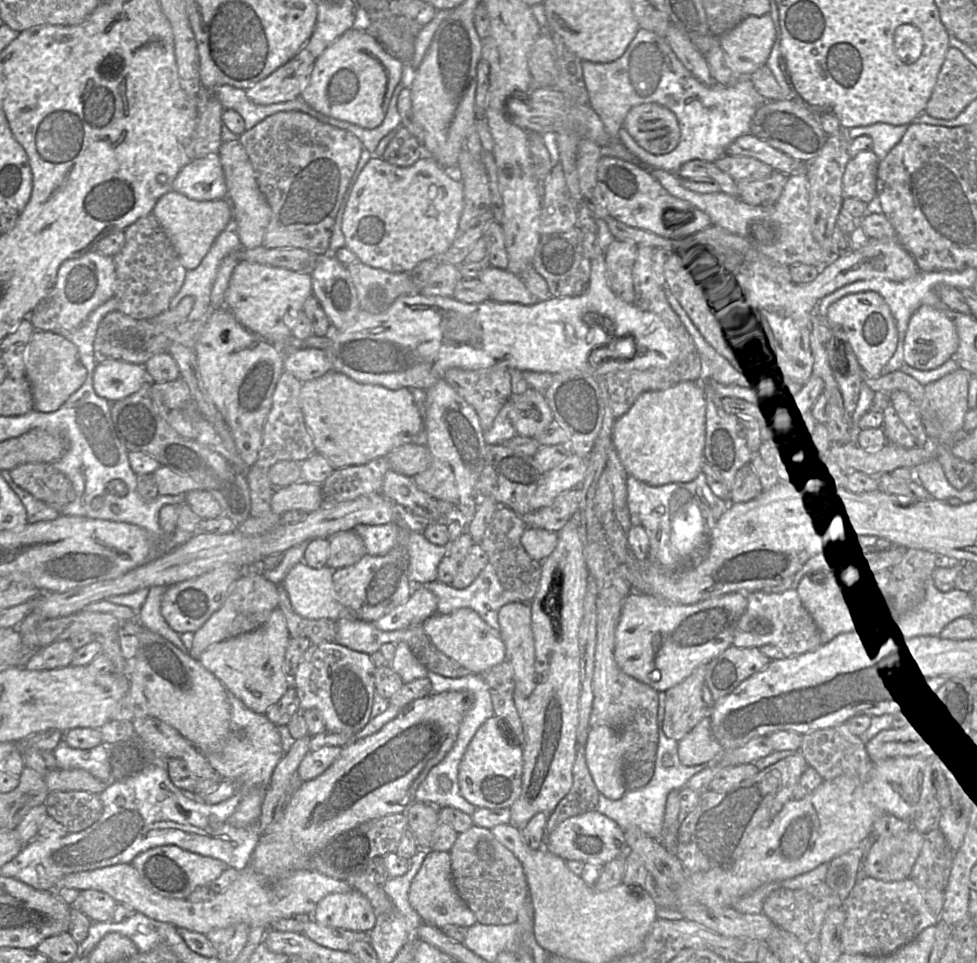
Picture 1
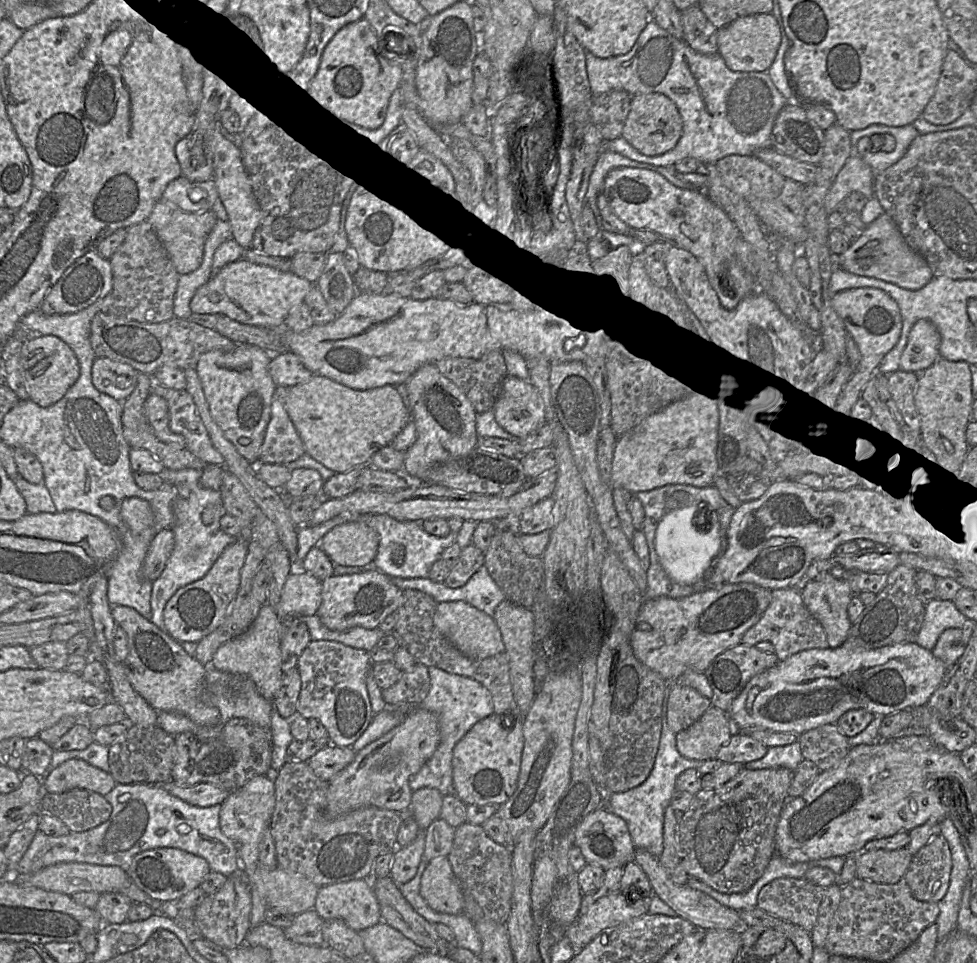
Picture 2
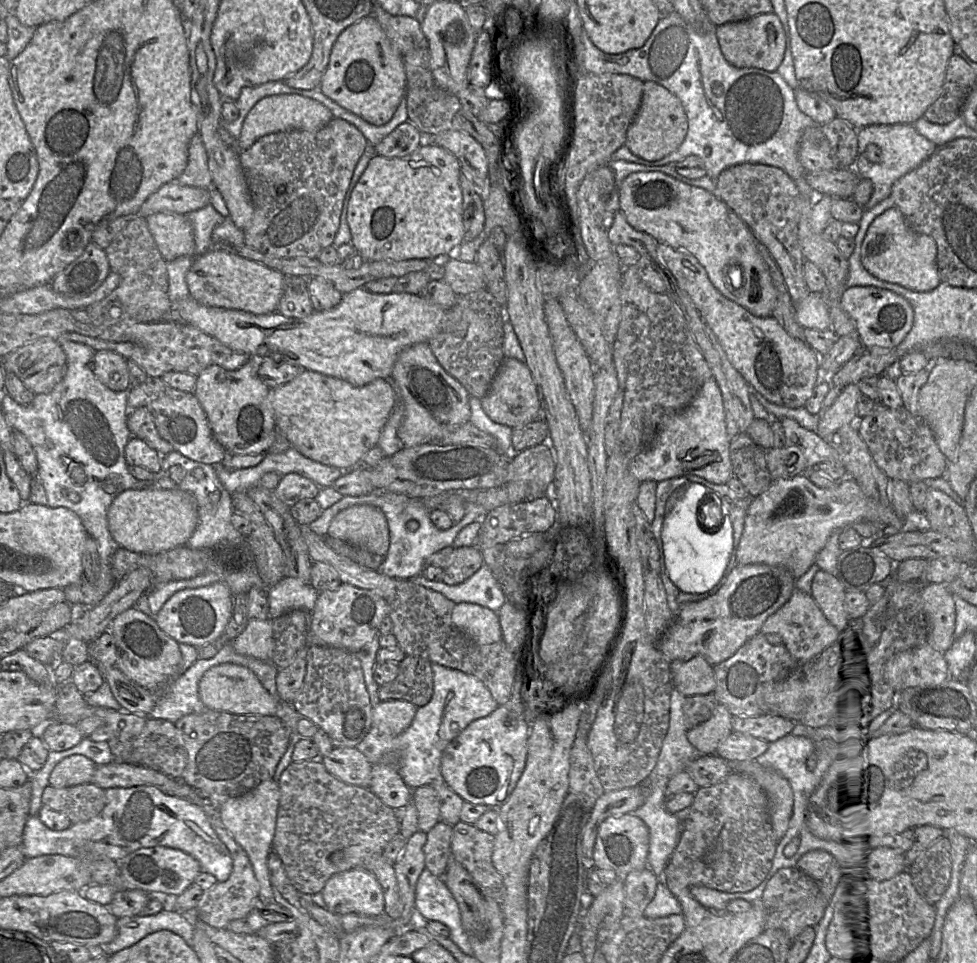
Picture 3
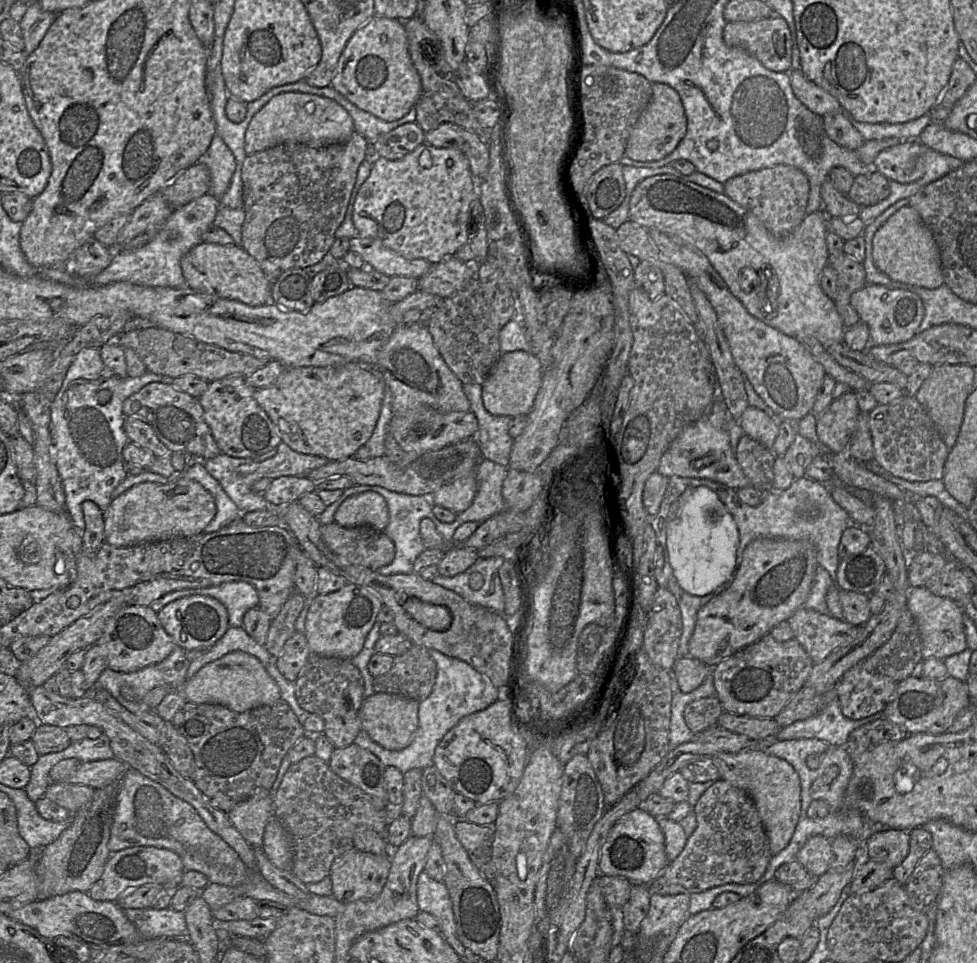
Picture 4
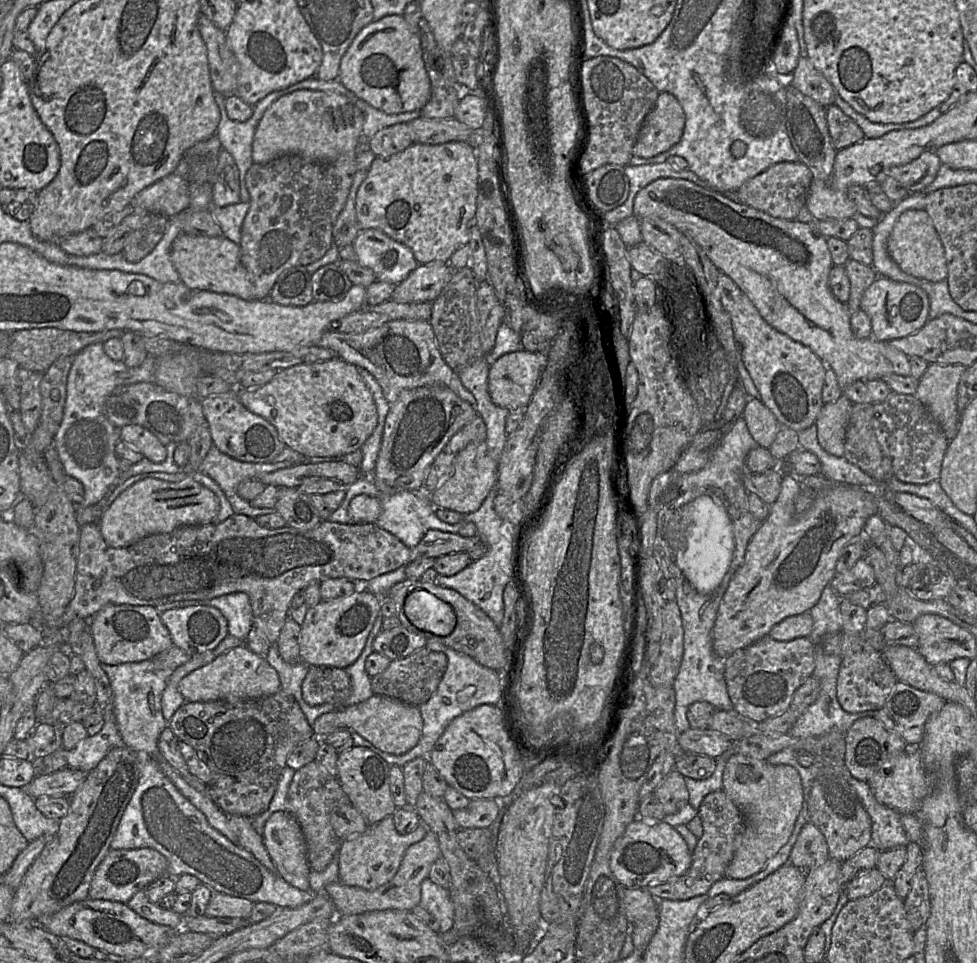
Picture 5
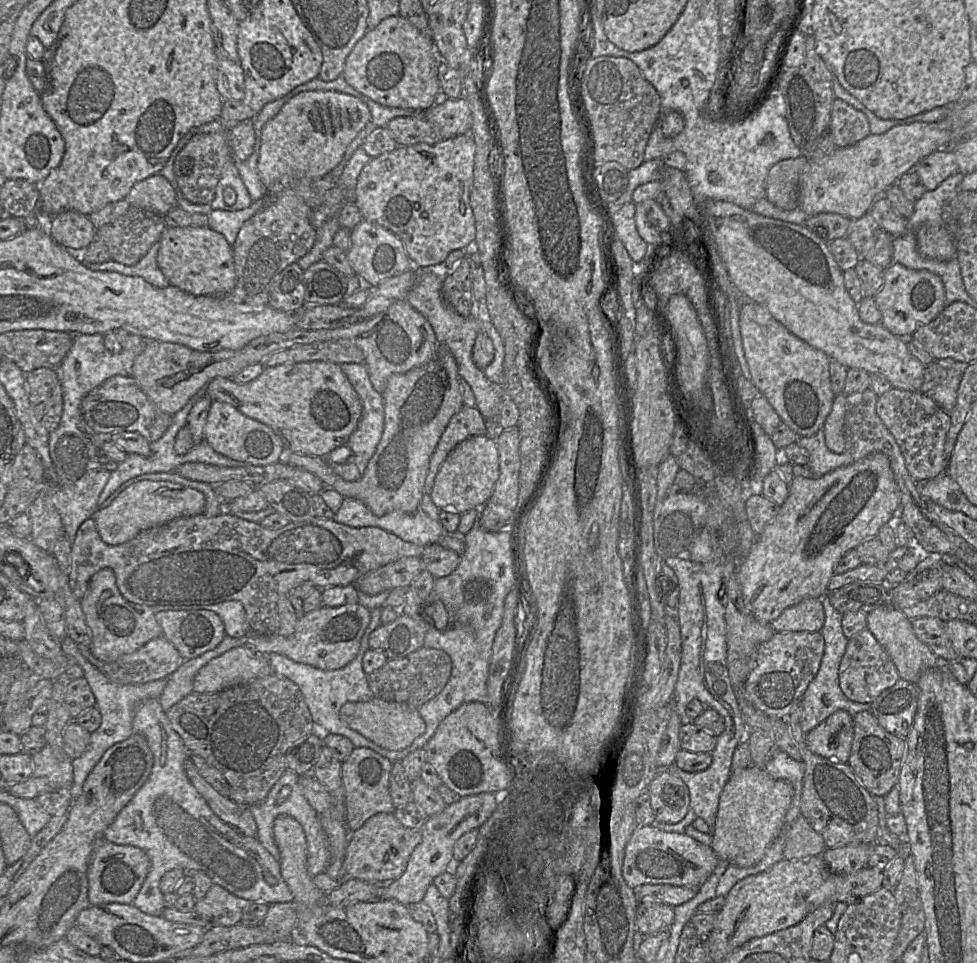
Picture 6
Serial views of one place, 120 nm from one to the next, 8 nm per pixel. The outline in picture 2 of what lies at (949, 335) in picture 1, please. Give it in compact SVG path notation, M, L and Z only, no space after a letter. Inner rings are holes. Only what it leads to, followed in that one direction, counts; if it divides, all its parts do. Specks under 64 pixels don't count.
M920 319L915 322L900 357L900 369L920 377L939 358L940 341L940 333L931 321Z

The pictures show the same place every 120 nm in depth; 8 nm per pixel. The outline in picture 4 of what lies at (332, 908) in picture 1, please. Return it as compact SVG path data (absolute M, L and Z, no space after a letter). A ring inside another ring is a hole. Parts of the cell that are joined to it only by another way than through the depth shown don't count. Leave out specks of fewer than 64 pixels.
M353 848L335 858L329 877L332 896L344 903L377 897L386 884L391 858Z

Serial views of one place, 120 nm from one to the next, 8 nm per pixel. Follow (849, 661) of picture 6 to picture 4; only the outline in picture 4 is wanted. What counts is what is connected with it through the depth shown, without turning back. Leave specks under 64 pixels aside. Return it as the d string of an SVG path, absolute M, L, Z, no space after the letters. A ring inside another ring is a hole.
M863 663L848 670L836 685L841 711L850 720L883 713L897 689L892 678L867 671Z

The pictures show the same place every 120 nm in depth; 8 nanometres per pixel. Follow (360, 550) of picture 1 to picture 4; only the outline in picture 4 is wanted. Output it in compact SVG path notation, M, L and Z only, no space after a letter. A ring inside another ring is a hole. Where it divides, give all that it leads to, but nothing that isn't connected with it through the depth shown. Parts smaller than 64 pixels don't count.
M363 492L346 499L338 507L334 522L343 527L370 526L384 531L389 523L388 506L377 492Z

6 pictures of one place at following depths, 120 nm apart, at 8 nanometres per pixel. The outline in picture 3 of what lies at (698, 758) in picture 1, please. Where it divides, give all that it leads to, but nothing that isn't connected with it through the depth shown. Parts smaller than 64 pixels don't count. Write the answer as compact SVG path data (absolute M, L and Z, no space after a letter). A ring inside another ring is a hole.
M718 704L707 721L688 730L687 739L701 755L716 754L719 744L733 732L732 716Z

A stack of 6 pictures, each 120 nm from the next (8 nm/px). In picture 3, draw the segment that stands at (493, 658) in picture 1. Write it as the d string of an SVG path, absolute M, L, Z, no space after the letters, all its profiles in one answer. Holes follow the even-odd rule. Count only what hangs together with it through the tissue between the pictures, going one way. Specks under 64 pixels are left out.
M461 602L455 604L451 621L480 645L502 640L502 631L497 612L478 604Z

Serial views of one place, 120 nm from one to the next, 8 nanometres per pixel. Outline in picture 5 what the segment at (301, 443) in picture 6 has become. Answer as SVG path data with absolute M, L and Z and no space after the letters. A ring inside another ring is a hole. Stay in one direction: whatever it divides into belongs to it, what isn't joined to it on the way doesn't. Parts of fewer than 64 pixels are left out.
M338 357L278 370L269 382L253 389L236 388L218 377L203 375L196 381L195 396L201 400L232 390L244 407L275 427L287 448L306 457L341 458L354 452L378 422L372 394L357 367Z

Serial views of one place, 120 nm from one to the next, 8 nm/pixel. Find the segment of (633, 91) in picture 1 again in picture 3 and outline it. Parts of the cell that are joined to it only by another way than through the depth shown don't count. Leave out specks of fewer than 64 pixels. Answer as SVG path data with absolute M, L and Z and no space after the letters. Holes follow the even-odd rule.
M677 12L662 15L645 44L624 53L604 53L591 41L585 29L582 30L581 40L583 43L583 66L586 72L628 74L643 82L653 81L680 99L687 116L688 131L684 141L677 150L666 157L656 161L647 161L635 156L626 145L623 145L614 152L611 160L625 160L645 166L665 166L695 155L703 161L706 174L713 179L717 179L724 169L734 165L765 164L784 170L795 181L802 196L815 200L817 194L805 179L807 171L798 159L798 148L805 129L816 125L816 123L800 111L795 99L795 90L777 71L737 68L731 65L720 49L716 30L697 32Z

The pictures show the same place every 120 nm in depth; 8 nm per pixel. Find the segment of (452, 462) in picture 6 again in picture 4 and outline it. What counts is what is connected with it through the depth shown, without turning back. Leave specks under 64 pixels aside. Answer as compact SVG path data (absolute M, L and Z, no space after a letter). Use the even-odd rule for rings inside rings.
M474 473L444 484L430 496L431 502L459 514L467 510L475 497L477 482Z

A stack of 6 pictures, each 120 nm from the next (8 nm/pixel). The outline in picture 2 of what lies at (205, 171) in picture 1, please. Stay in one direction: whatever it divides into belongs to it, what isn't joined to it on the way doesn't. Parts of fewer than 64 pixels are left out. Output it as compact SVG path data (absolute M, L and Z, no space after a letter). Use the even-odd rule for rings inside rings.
M181 174L168 183L162 194L162 198L188 212L204 212L210 210L215 200L219 198L214 179L199 182L199 186L207 191L207 197L199 201L193 201L189 197L189 189L192 185L193 182Z

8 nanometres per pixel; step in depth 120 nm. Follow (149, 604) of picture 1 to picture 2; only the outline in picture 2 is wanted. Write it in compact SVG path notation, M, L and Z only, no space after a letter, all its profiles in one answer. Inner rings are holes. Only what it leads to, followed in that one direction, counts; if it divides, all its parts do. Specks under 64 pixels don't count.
M164 468L159 474L163 483L184 484L190 489L188 498L177 496L174 500L173 524L170 527L174 535L174 548L163 572L152 582L150 621L165 633L167 629L163 620L163 611L168 600L180 588L203 578L225 549L236 540L236 537L221 530L220 519L226 514L221 494L219 490L206 489L200 485L202 472L203 469L186 468L176 471ZM207 507L215 508L214 520L209 525L205 525L202 521L202 513Z

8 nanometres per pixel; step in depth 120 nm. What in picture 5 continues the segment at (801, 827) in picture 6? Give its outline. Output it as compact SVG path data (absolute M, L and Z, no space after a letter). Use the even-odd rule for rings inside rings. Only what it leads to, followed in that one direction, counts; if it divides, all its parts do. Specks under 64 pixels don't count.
M809 821L798 835L789 863L803 870L810 870L822 865L829 858L829 848L824 835Z

